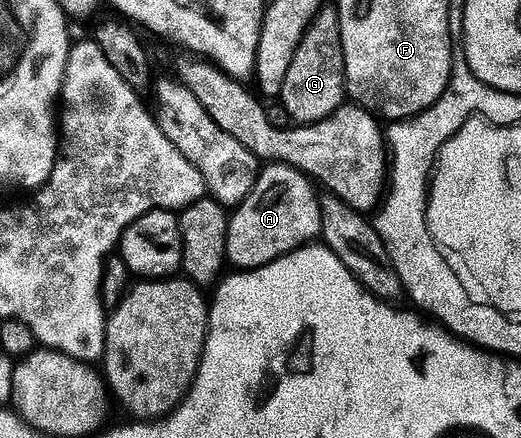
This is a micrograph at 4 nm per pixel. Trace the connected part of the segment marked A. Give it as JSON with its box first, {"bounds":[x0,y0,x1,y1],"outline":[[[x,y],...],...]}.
{"bounds":[227,162,324,271],"outline":[[[269,162],[252,192],[231,216],[227,262],[241,271],[257,271],[292,251],[315,244],[324,233],[321,198],[317,184],[303,171],[289,163]]]}

